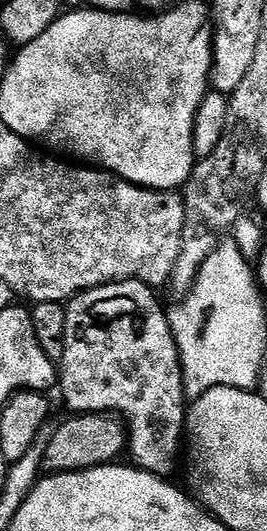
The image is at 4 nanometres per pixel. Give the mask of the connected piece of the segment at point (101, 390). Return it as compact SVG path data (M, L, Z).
M122 279L116 283L106 283L100 287L94 287L83 291L66 304L65 313L65 353L57 363L57 387L63 390L63 399L67 402L68 412L81 415L105 415L112 414L125 424L127 429L127 451L131 455L130 462L141 471L148 471L151 475L171 477L175 466L181 463L181 448L185 443L185 428L187 425L187 409L189 396L183 384L183 366L179 360L177 341L171 332L171 326L167 320L165 307L159 304L156 288L143 283L139 279Z

